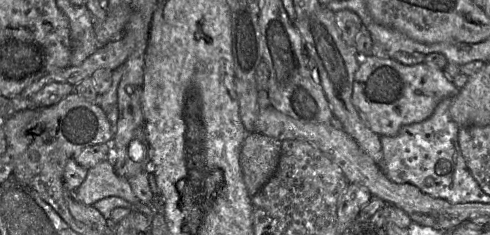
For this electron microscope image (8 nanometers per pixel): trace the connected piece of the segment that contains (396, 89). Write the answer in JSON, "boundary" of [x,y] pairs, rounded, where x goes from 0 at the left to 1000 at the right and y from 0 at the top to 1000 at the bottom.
{"boundary":[[[763,226],[739,247],[724,311],[718,430],[763,566],[804,579],[829,532],[871,511],[904,421],[935,391],[904,294],[869,264],[827,277],[784,226]]]}

